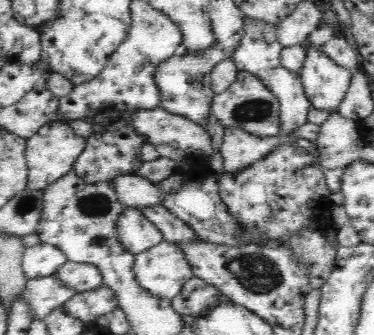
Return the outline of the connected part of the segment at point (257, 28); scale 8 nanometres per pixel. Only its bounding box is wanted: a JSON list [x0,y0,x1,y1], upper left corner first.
[233,17,312,135]

